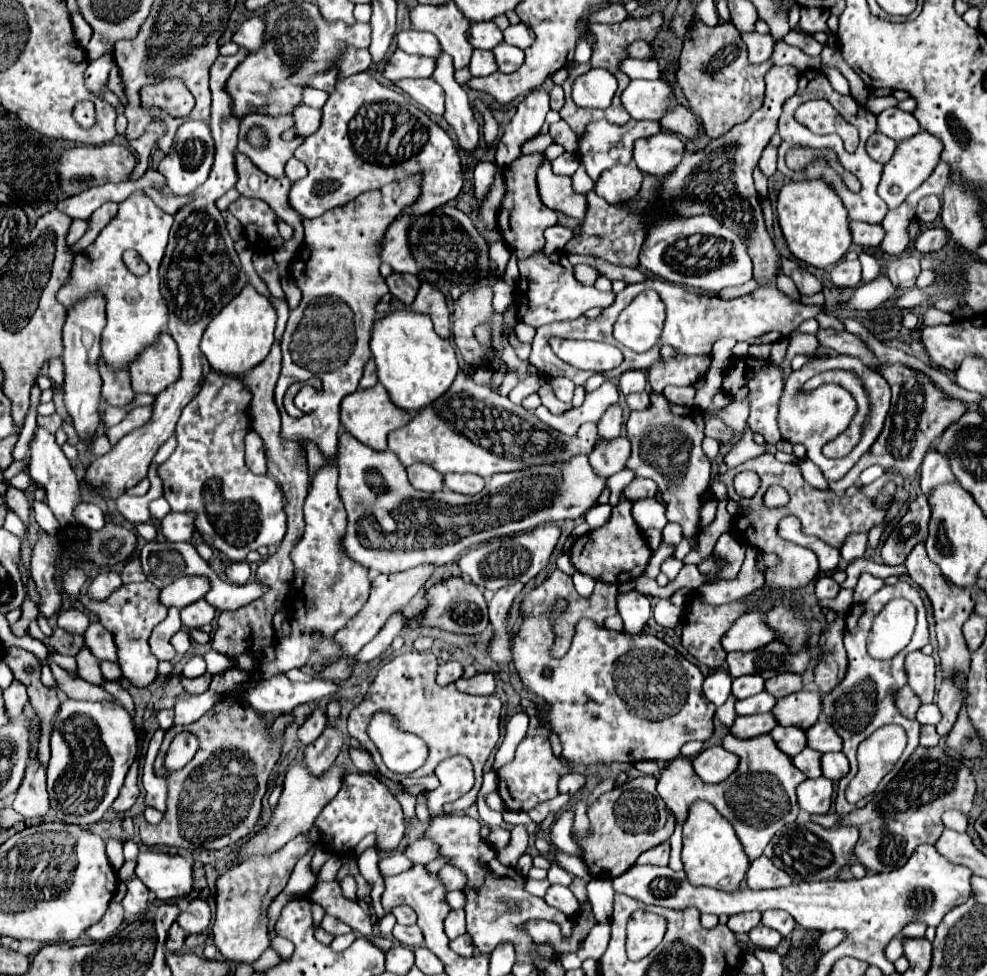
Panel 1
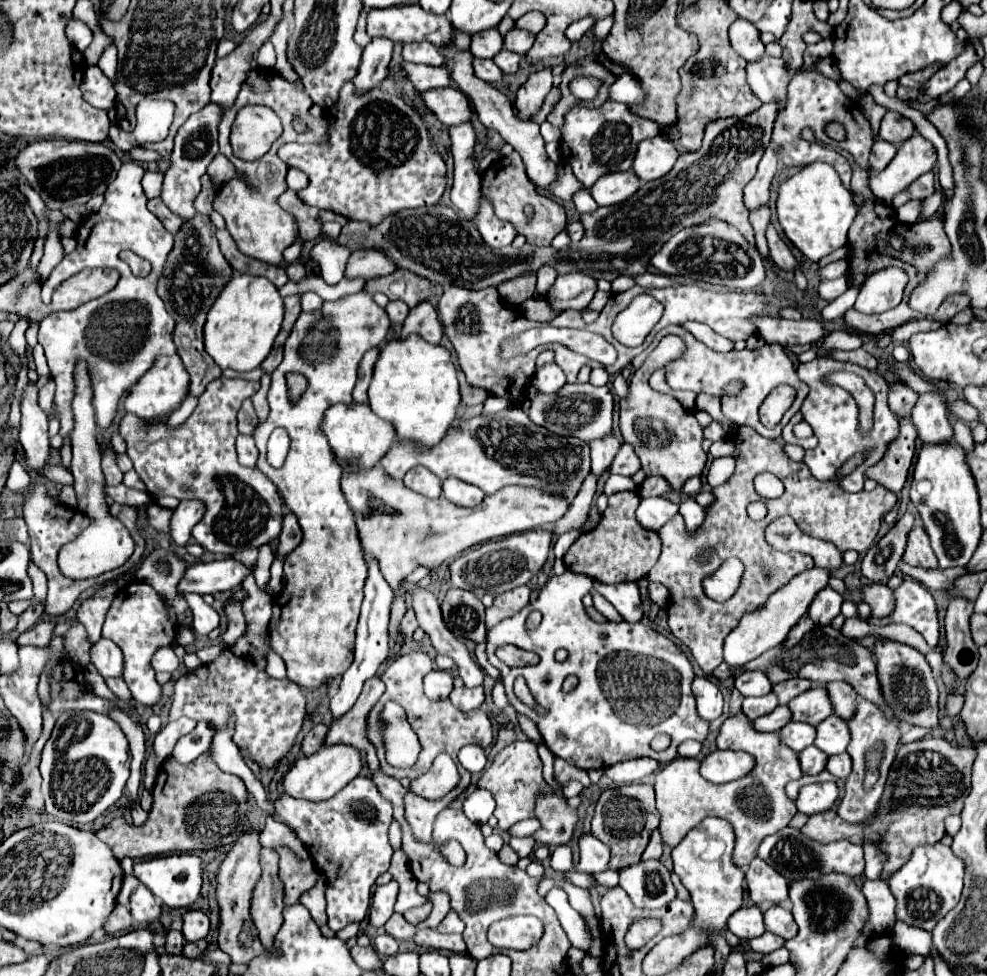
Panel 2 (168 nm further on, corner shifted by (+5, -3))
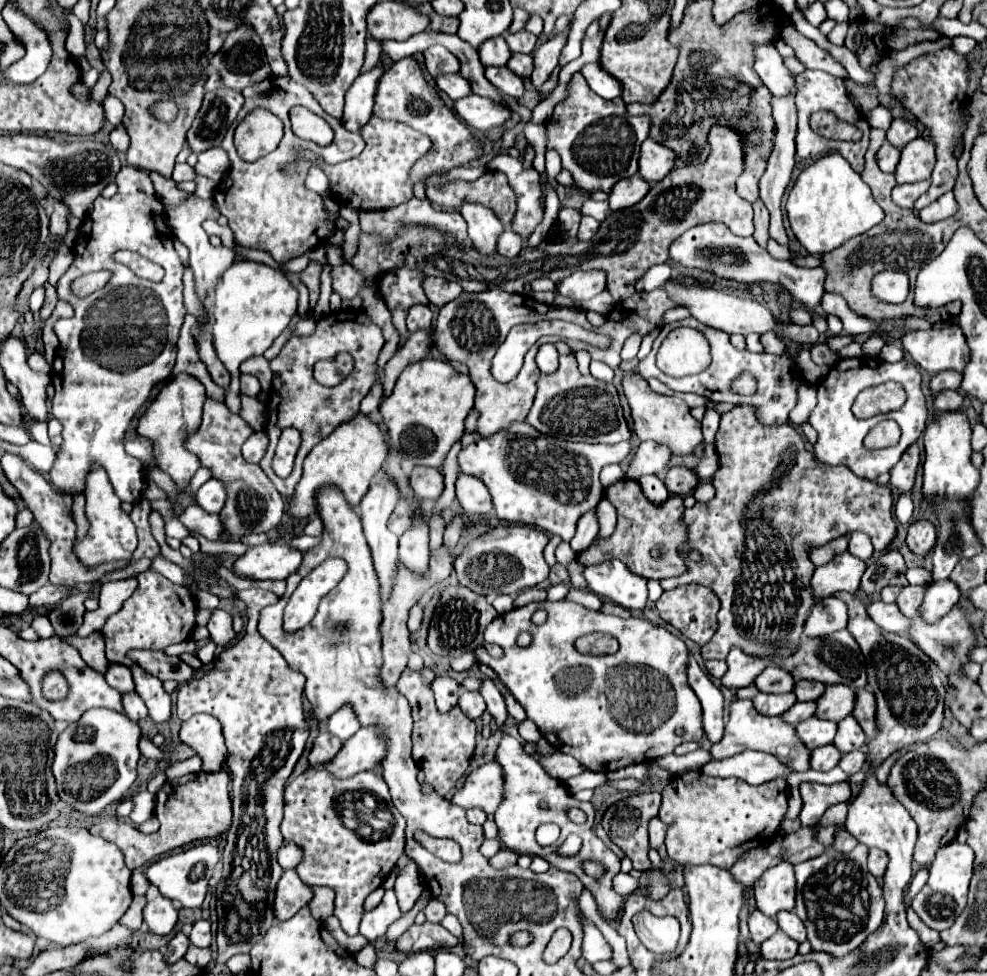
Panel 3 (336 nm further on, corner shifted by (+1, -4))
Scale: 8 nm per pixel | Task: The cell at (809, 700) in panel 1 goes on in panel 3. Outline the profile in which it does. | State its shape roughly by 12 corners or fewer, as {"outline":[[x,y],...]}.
{"outline":[[832,684],[818,698],[816,716],[840,722],[854,710],[854,690]]}

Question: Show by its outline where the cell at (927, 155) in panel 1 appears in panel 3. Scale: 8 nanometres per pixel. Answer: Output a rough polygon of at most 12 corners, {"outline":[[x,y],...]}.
{"outline":[[916,138],[902,148],[898,184],[930,180],[934,144]]}

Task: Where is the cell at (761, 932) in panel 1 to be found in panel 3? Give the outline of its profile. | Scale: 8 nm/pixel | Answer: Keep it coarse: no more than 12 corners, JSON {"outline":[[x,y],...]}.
{"outline":[[782,930],[760,948],[766,960],[788,960],[798,954]]}

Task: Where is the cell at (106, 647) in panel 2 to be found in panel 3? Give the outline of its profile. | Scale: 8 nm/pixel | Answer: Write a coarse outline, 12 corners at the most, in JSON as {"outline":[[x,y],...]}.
{"outline":[[108,666],[106,682],[120,694],[134,690],[130,668]]}

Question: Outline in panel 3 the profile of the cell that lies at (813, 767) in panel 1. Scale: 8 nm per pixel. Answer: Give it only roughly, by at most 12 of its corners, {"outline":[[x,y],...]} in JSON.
{"outline":[[834,744],[812,750],[810,766],[828,772],[838,766],[842,754]]}

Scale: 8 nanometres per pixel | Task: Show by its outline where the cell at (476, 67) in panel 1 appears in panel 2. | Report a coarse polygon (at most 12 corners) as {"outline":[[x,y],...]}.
{"outline":[[474,59],[474,75],[488,83],[500,83],[502,71],[492,59]]}

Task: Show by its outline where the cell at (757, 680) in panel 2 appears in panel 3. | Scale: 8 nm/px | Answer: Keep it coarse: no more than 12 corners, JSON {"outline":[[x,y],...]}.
{"outline":[[768,666],[754,684],[760,692],[794,690],[794,676],[780,666]]}

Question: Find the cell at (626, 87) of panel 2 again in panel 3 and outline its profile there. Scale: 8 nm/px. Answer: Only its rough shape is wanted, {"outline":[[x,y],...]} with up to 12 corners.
{"outline":[[598,62],[584,64],[580,74],[602,98],[622,94],[622,86]]}

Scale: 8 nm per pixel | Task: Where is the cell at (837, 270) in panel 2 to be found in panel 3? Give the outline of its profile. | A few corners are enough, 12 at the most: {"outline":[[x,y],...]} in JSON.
{"outline":[[724,224],[686,230],[670,260],[742,284],[822,302],[826,272],[776,260]]}

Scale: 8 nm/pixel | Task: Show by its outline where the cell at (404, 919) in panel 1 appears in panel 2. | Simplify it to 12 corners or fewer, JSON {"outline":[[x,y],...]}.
{"outline":[[432,903],[408,909],[406,921],[412,925],[426,921],[432,911]]}

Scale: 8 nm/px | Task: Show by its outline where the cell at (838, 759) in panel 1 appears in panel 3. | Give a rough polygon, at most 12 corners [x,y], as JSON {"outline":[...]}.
{"outline":[[862,750],[844,754],[838,766],[846,774],[862,770],[866,754]]}

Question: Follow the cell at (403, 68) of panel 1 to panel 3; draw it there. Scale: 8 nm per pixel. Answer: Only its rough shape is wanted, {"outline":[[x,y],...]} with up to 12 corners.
{"outline":[[460,74],[436,78],[440,90],[452,100],[472,94],[470,82]]}

